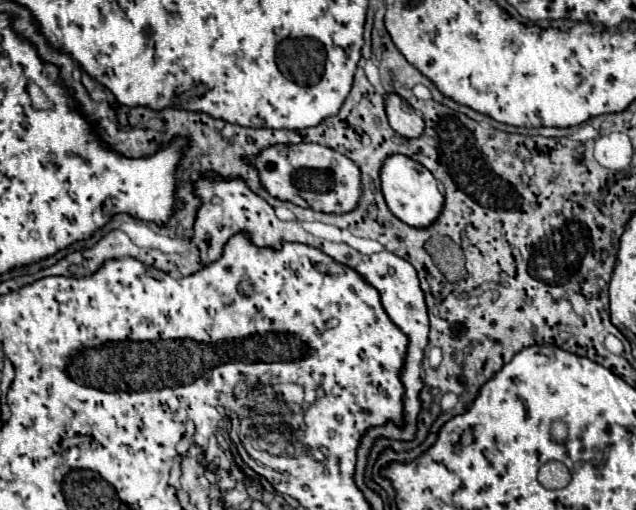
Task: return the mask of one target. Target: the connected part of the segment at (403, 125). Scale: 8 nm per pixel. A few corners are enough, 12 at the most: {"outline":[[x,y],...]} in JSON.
{"outline":[[398,95],[386,99],[390,127],[408,139],[424,119]]}

